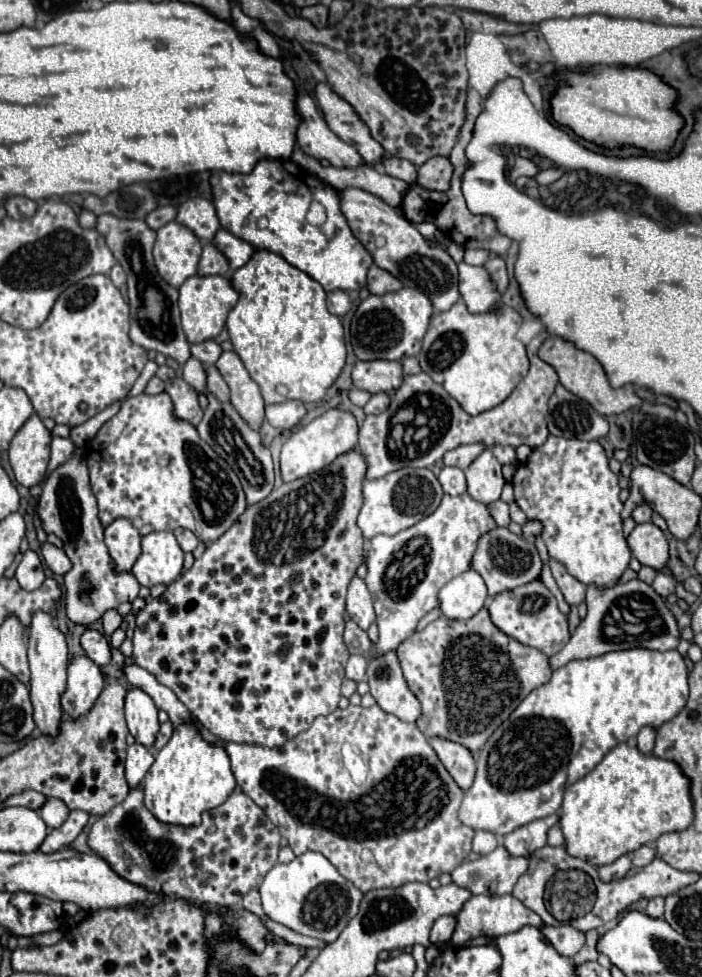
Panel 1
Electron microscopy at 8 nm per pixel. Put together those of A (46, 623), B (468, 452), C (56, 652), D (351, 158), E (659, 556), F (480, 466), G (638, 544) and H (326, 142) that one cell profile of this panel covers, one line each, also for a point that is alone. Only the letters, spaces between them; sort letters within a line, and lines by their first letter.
A C
B
D H
E G
F

